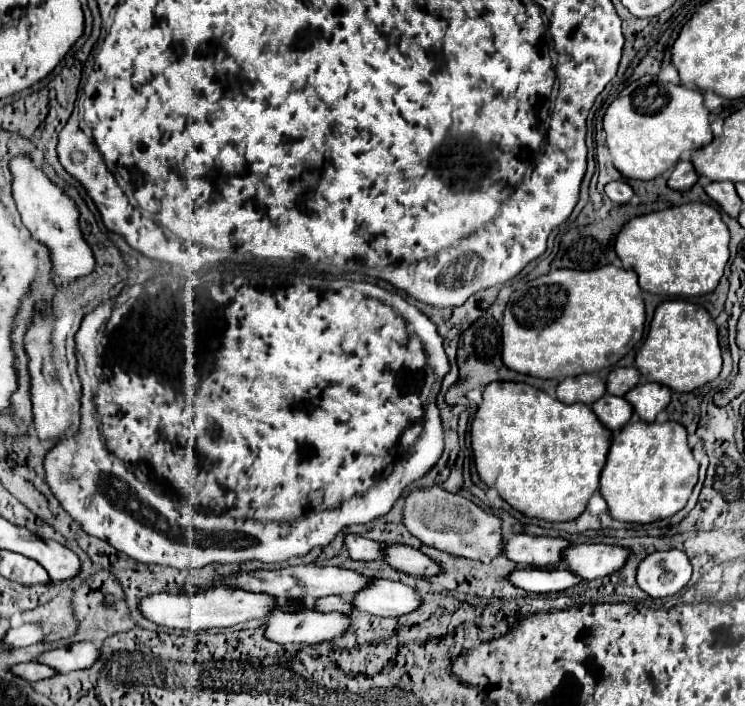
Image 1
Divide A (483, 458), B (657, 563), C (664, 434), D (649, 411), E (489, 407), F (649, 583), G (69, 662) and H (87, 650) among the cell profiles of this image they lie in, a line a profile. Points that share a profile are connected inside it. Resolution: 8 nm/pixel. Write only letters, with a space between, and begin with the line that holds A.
A E
B F
C
D
G H

